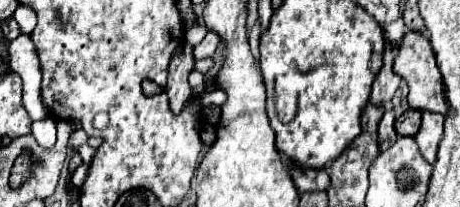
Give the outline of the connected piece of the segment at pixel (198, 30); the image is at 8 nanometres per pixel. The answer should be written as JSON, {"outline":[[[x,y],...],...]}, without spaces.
{"outline":[[[195,24],[186,32],[186,41],[192,46],[199,44],[207,33],[207,28],[204,25]]]}

